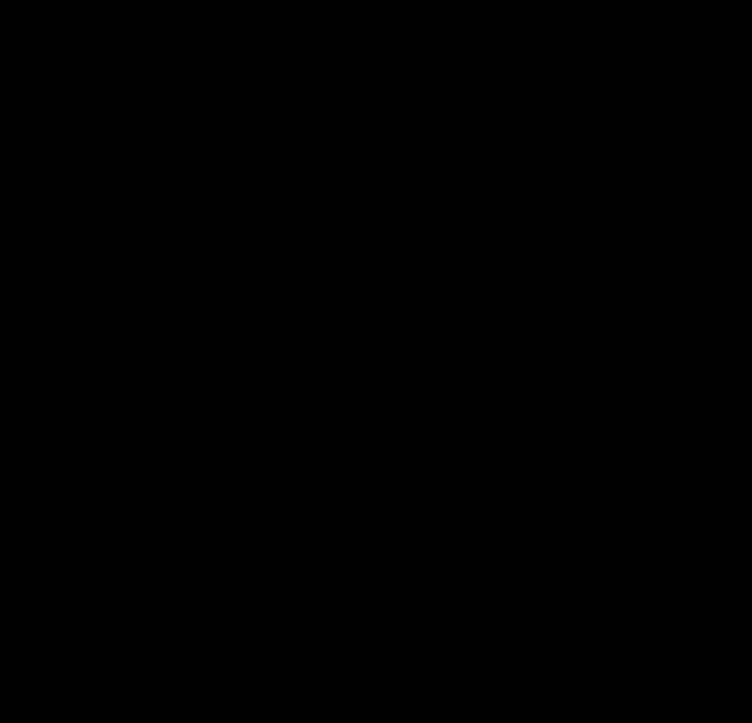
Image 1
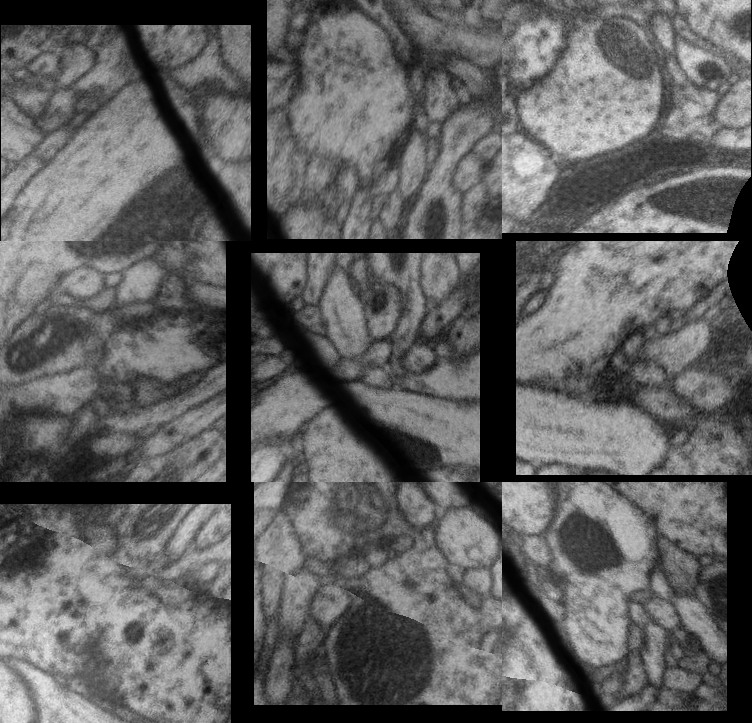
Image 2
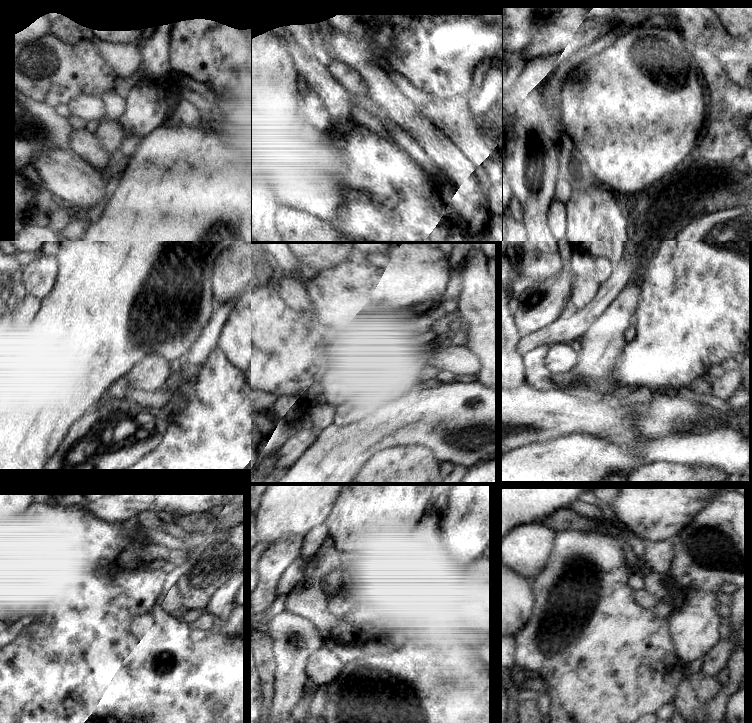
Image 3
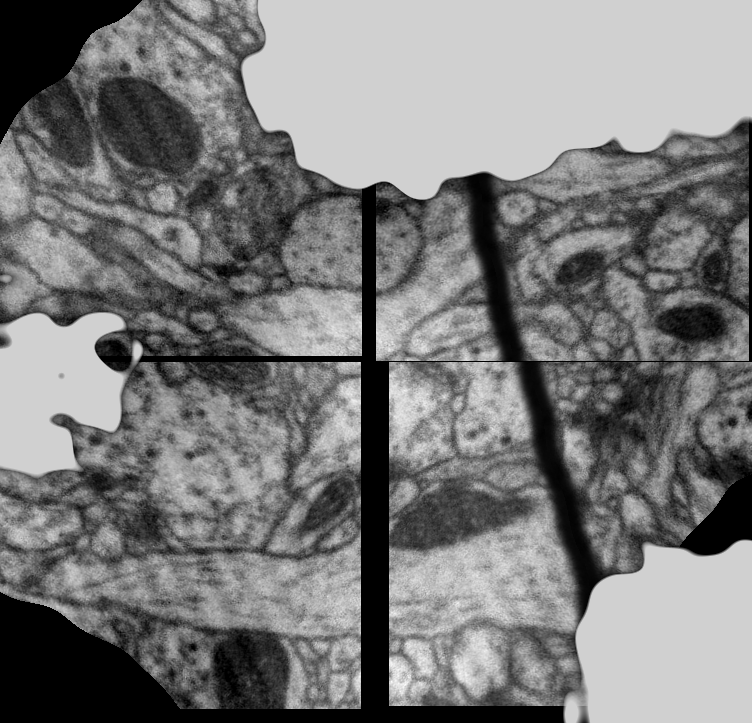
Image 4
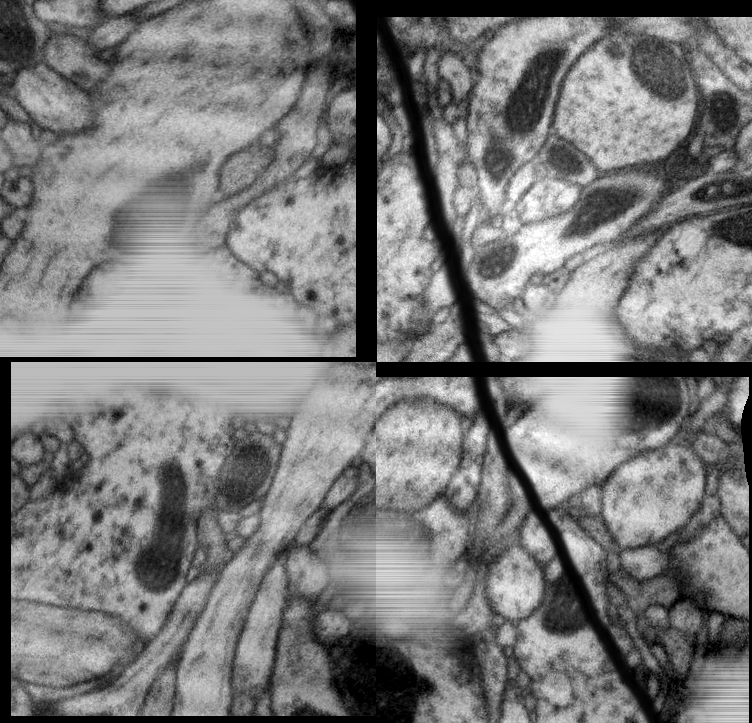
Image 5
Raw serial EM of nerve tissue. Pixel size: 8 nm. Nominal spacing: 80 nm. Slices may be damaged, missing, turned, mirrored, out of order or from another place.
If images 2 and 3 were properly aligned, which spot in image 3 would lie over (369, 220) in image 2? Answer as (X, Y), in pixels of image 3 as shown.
(478, 259)

